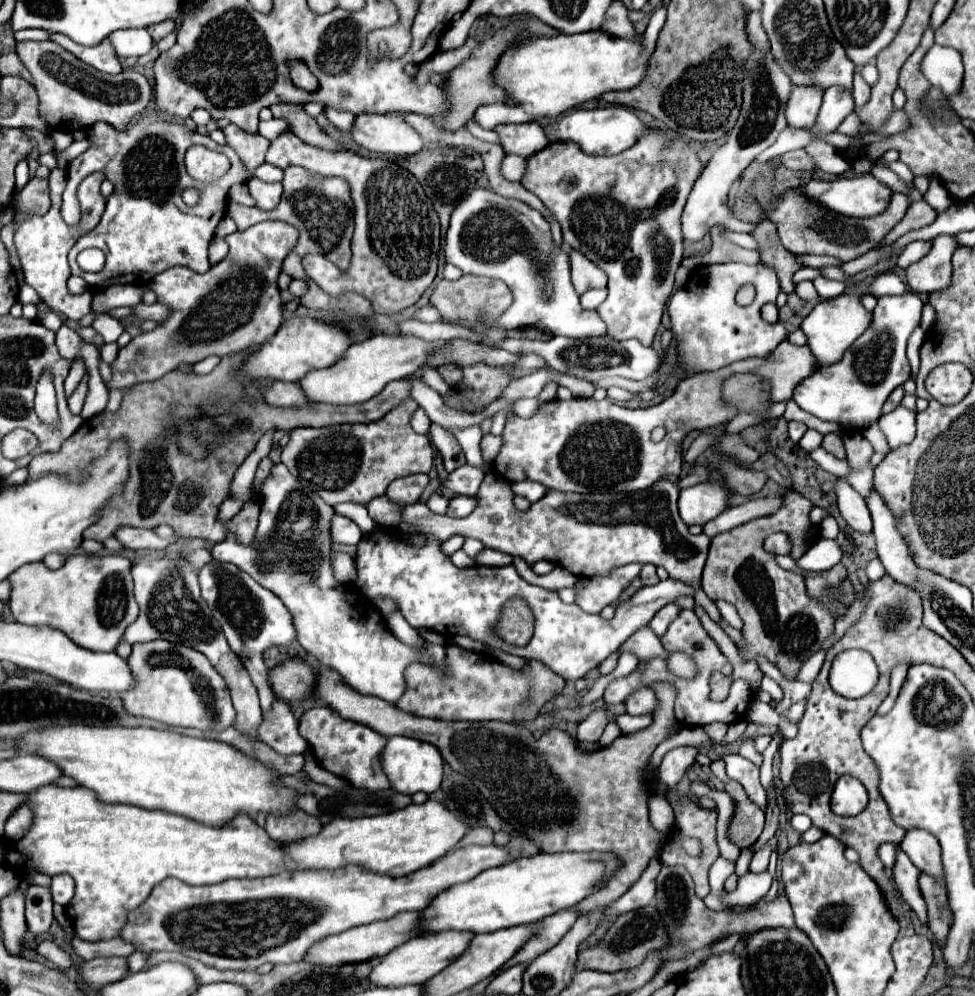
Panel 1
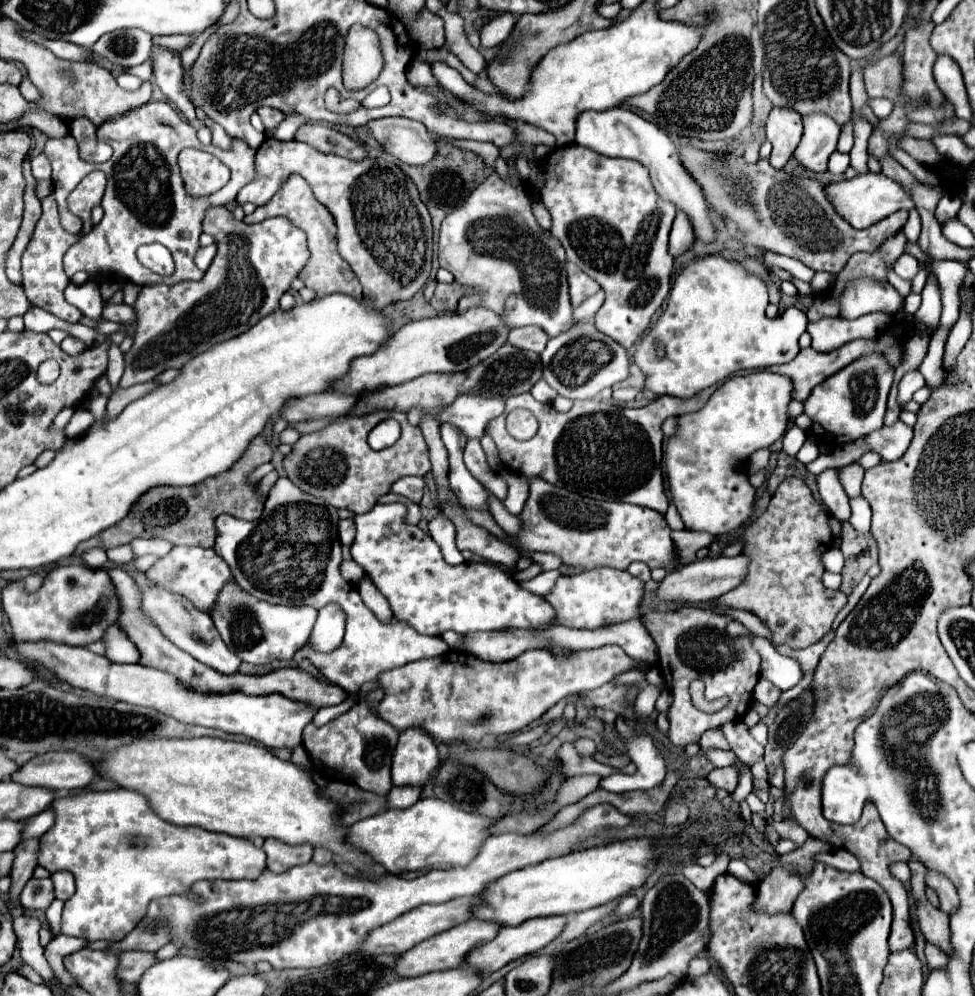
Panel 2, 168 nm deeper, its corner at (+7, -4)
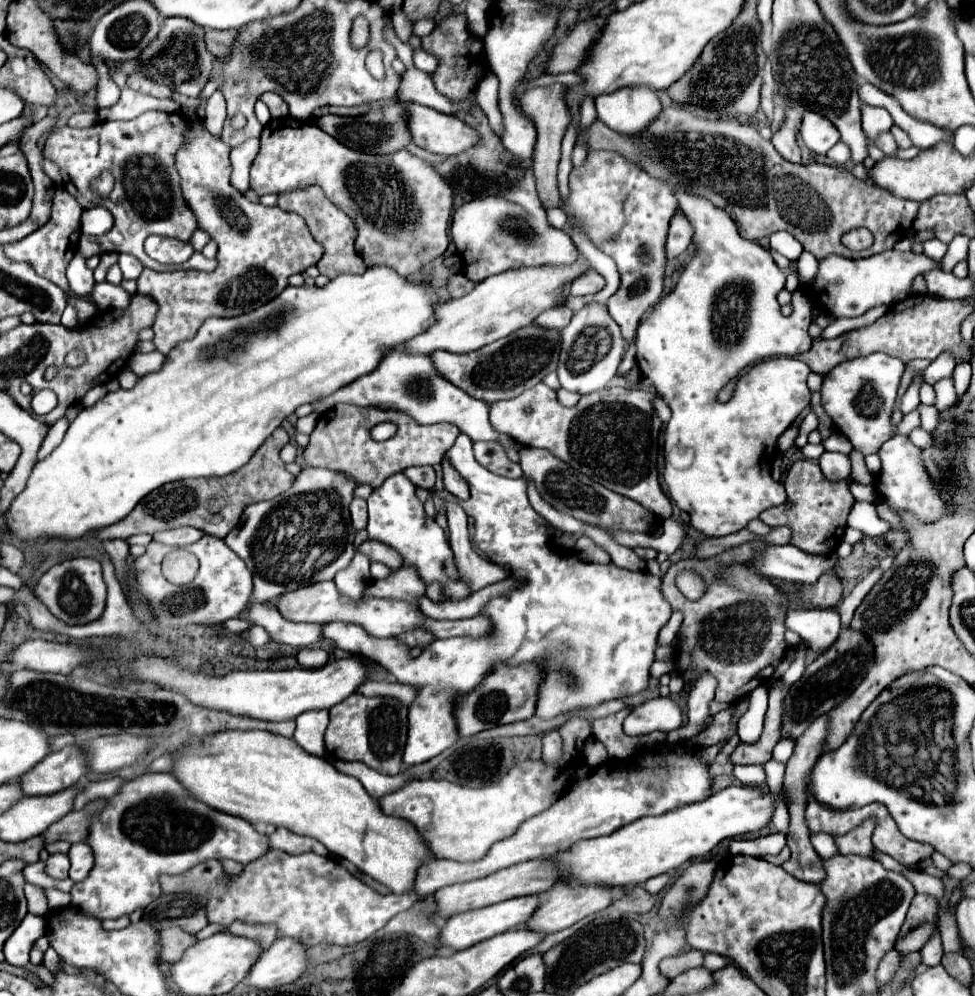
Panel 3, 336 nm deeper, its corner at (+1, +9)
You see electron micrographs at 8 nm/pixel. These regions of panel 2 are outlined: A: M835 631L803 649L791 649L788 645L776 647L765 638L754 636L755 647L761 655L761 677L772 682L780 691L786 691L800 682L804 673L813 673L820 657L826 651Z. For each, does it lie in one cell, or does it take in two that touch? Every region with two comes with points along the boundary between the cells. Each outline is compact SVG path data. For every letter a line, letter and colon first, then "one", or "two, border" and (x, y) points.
A: two, border (775, 647), (779, 653), (792, 658), (804, 672)

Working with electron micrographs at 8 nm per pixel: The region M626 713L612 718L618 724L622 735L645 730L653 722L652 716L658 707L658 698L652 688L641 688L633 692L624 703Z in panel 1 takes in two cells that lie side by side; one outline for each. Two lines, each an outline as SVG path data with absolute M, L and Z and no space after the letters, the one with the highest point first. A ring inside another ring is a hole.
M641 688L633 692L624 703L630 716L653 716L658 707L658 698L652 688Z
M627 713L615 716L612 720L619 725L622 735L634 734L638 730L645 730L653 722L652 717L649 715L630 716Z

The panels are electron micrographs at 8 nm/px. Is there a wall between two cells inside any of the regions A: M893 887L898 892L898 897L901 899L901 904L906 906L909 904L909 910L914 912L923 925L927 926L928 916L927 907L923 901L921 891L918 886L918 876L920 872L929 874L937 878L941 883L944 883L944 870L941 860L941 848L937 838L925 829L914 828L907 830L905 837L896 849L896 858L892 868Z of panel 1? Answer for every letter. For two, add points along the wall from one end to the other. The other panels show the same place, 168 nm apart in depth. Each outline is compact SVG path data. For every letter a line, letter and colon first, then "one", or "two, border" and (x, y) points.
A: two, border (900, 846), (900, 849), (920, 871)

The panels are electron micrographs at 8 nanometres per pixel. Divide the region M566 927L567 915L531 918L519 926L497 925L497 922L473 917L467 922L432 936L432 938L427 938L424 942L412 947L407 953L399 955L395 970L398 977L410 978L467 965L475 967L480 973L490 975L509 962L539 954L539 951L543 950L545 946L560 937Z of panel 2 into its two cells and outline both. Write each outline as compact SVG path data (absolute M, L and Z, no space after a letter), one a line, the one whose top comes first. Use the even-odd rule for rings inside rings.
M550 915L547 917L531 918L522 922L519 926L503 926L499 930L496 938L490 942L482 943L481 948L475 948L468 958L465 965L475 967L480 973L490 975L497 972L509 962L519 958L524 959L527 956L539 954L545 946L548 946L555 938L561 936L567 927L567 915Z
M473 917L467 922L432 936L432 938L427 938L424 942L412 947L407 953L399 955L395 964L396 973L398 973L398 977L410 978L465 965L468 955L475 948L481 948L482 943L490 942L490 940L496 938L501 928L502 925L497 925L497 922L484 921Z

